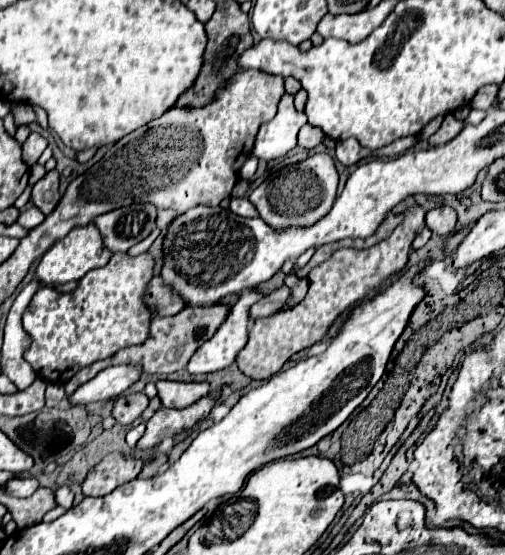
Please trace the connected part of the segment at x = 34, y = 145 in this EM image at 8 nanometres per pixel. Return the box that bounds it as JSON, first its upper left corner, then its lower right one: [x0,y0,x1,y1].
[24,132,46,166]

